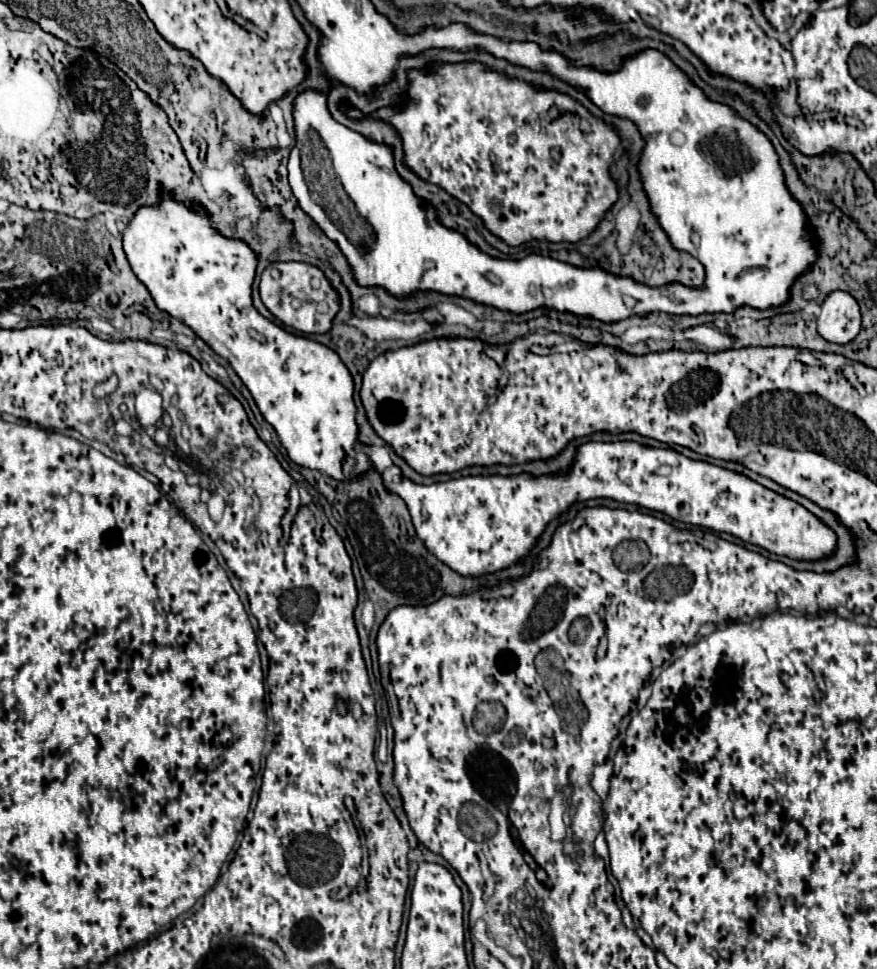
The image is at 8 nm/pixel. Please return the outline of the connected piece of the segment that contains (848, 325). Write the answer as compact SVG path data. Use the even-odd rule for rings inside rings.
M846 291L830 293L822 303L818 329L820 329L820 335L830 343L850 343L852 335L858 335L860 331L860 307L856 299L852 299L852 295L848 295Z

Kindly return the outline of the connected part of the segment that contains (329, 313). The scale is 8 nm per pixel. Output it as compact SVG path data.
M302 261L270 263L260 281L260 297L268 311L284 325L302 333L328 333L332 321L340 311L340 295L326 279L324 271Z

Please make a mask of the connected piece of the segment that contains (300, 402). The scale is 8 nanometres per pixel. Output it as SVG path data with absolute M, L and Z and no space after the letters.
M164 193L156 205L140 207L134 213L126 231L122 233L122 247L132 271L148 287L154 303L168 315L186 323L220 357L230 361L232 369L250 389L260 413L276 429L282 447L296 465L318 469L336 481L346 481L342 473L342 463L346 457L358 455L358 471L352 475L352 479L358 479L362 473L372 469L370 457L364 451L356 453L360 439L356 423L354 379L350 371L326 345L320 345L308 337L286 333L256 311L252 305L252 283L258 255L244 239L226 237L216 231L210 223L210 213L206 207L194 201L178 201L172 193Z

